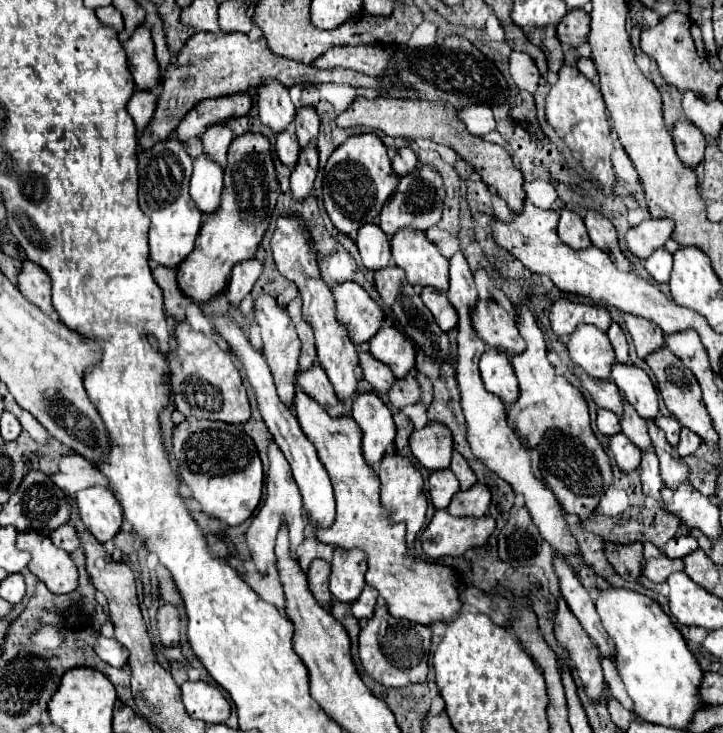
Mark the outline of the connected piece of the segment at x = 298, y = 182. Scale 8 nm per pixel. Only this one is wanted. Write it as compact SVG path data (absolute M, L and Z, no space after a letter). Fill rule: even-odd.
M311 142L311 146L301 148L299 152L299 162L295 166L295 170L291 172L291 192L295 198L303 200L311 194L313 190L313 180L317 174L317 146L315 142Z

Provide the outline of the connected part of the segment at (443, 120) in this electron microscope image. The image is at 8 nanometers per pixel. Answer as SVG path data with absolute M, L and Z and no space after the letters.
M359 96L359 98L355 98L355 102L349 110L345 110L337 116L335 122L341 128L351 128L351 126L367 126L371 130L381 128L389 136L395 136L395 138L405 136L409 140L413 140L417 134L421 134L423 138L445 144L445 146L453 148L471 166L475 166L475 170L481 174L483 182L497 190L497 194L507 202L507 206L511 208L513 214L517 214L523 208L523 200L525 200L523 174L513 164L507 150L501 148L499 144L485 142L479 136L471 136L467 126L459 118L457 110L451 106L439 106L439 104L429 102L429 100L397 100L397 98L383 98L383 96L367 100L367 98Z

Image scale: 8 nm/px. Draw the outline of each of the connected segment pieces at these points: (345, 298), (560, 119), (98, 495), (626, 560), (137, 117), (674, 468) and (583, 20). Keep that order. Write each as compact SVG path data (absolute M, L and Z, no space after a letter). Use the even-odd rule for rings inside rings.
M357 282L337 284L331 292L337 302L337 316L347 324L351 340L355 344L369 342L385 320L381 306Z
M563 66L559 70L557 82L551 86L551 92L547 96L545 116L551 128L561 128L565 132L565 144L583 156L583 162L581 162L583 168L591 172L593 178L597 178L605 190L611 190L615 182L615 172L609 158L613 150L613 142L609 138L611 126L609 126L607 108L599 88L587 76L583 76L577 68Z
M91 486L75 494L85 528L99 540L111 540L123 522L123 508L105 486Z
M639 542L627 546L605 544L605 556L613 570L627 582L637 582L643 574L643 544Z
M135 92L133 98L127 104L127 110L137 126L139 132L147 128L147 122L151 122L151 114L155 112L157 96L153 92Z
M647 420L647 426L649 426L655 454L659 458L659 470L663 474L663 484L667 488L677 488L681 482L687 480L687 468L683 466L677 450L663 438L663 432L655 426L655 420Z
M569 10L565 18L557 24L557 38L567 44L577 48L579 44L587 42L589 34L589 14L585 10Z

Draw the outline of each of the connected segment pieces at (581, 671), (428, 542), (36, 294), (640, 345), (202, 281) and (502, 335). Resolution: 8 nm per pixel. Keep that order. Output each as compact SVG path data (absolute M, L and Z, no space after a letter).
M561 596L557 598L555 636L561 642L561 646L569 652L569 658L575 664L577 676L585 684L585 694L591 700L601 698L605 692L605 680L603 680L599 650L591 642L587 632L581 628L575 614L567 610L567 602L563 602Z
M437 510L421 534L423 550L429 558L463 556L469 548L487 544L495 530L495 518L455 518L447 510Z
M23 262L23 272L19 274L19 290L47 316L55 314L55 308L51 304L51 278L35 262Z
M623 314L625 326L633 336L635 348L637 348L637 356L643 360L647 358L647 354L653 354L653 350L659 350L665 346L663 342L663 330L659 330L659 326L647 318L639 318L639 316L631 316L631 314Z
M253 132L237 136L229 146L229 162L225 168L225 190L221 196L221 206L217 214L207 216L203 220L193 252L177 268L177 284L187 298L191 298L195 304L209 302L213 296L225 292L229 274L233 270L225 296L231 306L241 304L241 300L253 290L253 284L257 282L263 270L263 264L253 256L271 222L277 198L279 182L275 176L269 140L263 134Z
M477 302L473 310L473 326L477 336L487 346L499 346L499 350L507 350L507 356L519 354L523 350L523 338L517 330L515 320L503 310L497 302Z

